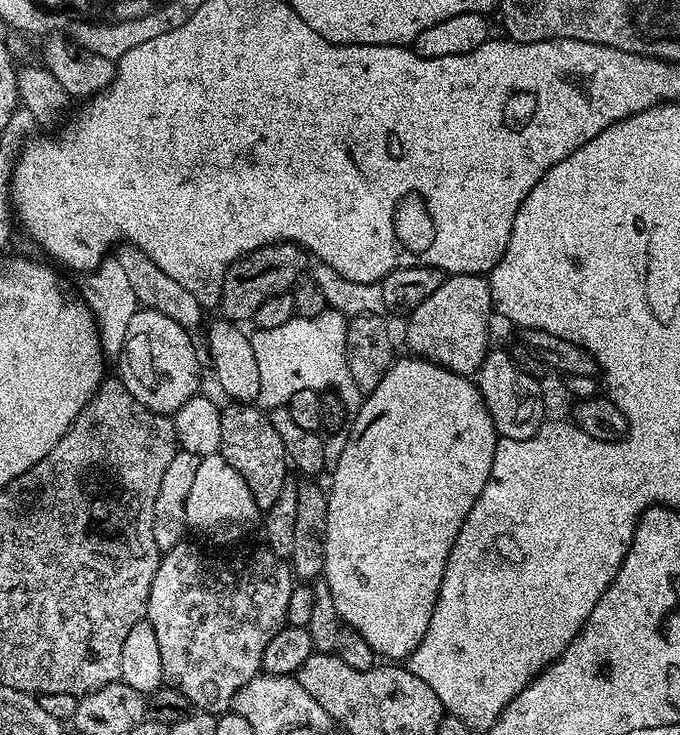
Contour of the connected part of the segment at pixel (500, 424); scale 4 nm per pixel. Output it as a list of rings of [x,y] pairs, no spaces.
[[[489,351],[474,383],[486,402],[486,410],[496,427],[497,437],[506,440],[525,440],[540,429],[546,419],[544,396],[540,393],[541,381],[516,365],[515,359],[504,352]]]

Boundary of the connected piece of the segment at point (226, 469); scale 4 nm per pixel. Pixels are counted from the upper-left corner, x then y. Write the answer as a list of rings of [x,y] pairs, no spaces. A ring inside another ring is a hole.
[[[220,453],[201,457],[186,502],[189,527],[198,530],[218,542],[240,539],[260,518],[260,509],[254,502],[250,488],[234,466],[226,462]]]

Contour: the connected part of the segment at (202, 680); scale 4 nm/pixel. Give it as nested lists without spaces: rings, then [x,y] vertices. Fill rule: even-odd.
[[[188,543],[175,544],[170,551],[161,555],[160,565],[154,574],[154,582],[150,586],[146,618],[150,622],[150,626],[154,626],[154,634],[158,637],[158,651],[162,654],[162,670],[165,681],[171,687],[182,690],[182,694],[186,694],[186,698],[190,698],[193,709],[223,714],[231,709],[234,694],[238,694],[238,690],[242,690],[242,686],[246,686],[246,682],[250,682],[255,676],[261,675],[260,663],[262,662],[262,654],[266,654],[266,645],[270,643],[270,638],[274,638],[274,634],[278,634],[280,628],[285,627],[288,619],[286,606],[290,606],[290,594],[294,587],[294,573],[289,561],[283,556],[274,554],[267,546],[259,546],[260,548],[246,553],[245,556],[215,556],[212,552],[203,552],[196,544]]]

